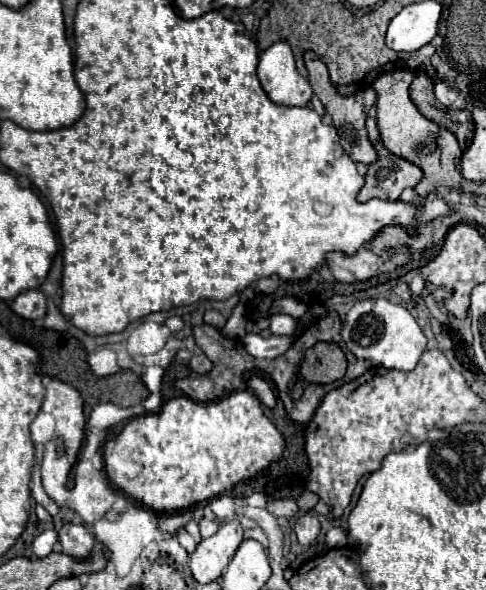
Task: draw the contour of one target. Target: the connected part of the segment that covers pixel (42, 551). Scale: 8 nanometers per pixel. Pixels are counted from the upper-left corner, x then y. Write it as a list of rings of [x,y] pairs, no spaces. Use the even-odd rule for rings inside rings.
[[[45,530],[43,534],[39,534],[33,542],[33,552],[39,556],[39,558],[45,558],[53,552],[53,546],[57,544],[57,532],[55,530]]]

